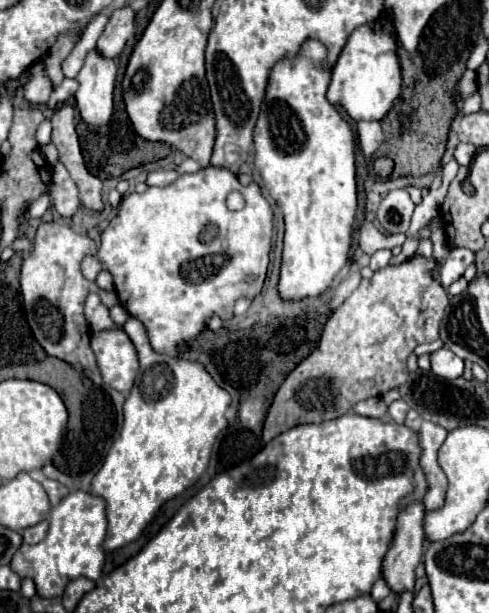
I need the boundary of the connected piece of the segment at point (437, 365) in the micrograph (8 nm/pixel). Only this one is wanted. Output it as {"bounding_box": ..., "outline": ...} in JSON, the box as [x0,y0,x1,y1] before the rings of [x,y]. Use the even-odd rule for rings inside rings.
{"bounding_box":[431,347,463,379],"outline":[[[447,347],[431,353],[431,371],[435,375],[441,375],[443,379],[457,379],[463,375],[463,361],[453,355]]]}

